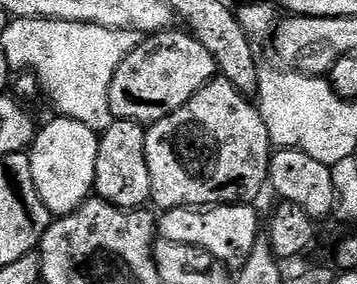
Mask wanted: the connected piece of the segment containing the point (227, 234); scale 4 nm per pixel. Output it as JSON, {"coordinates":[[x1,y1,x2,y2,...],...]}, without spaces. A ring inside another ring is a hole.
{"coordinates":[[252,203,219,204,207,208,167,208,160,213,155,228,160,239,184,244,190,250,202,248,209,256,214,256,222,265,240,266,251,254,255,242,259,239,257,232,262,231,263,224,257,221,257,212]]}

